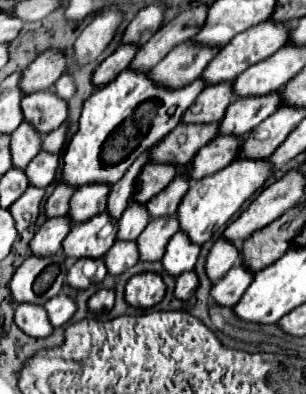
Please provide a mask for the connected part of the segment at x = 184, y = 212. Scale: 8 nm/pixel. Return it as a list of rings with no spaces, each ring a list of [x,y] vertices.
[[[235,158],[227,168],[205,176],[203,180],[191,182],[189,192],[183,196],[183,202],[179,204],[179,224],[181,230],[187,232],[187,236],[195,244],[207,242],[213,232],[221,226],[225,226],[239,210],[241,204],[245,204],[273,174],[273,164],[269,158]]]

